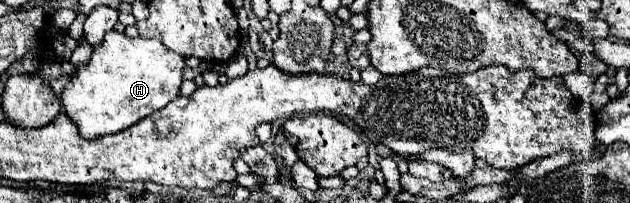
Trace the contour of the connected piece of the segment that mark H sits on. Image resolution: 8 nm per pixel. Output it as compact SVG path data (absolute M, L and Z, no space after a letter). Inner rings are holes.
M116 30L104 36L104 42L92 50L86 66L76 68L76 78L62 92L64 112L78 124L84 138L98 138L124 130L154 110L164 108L178 96L186 60L162 46L162 42L142 36L128 38Z

